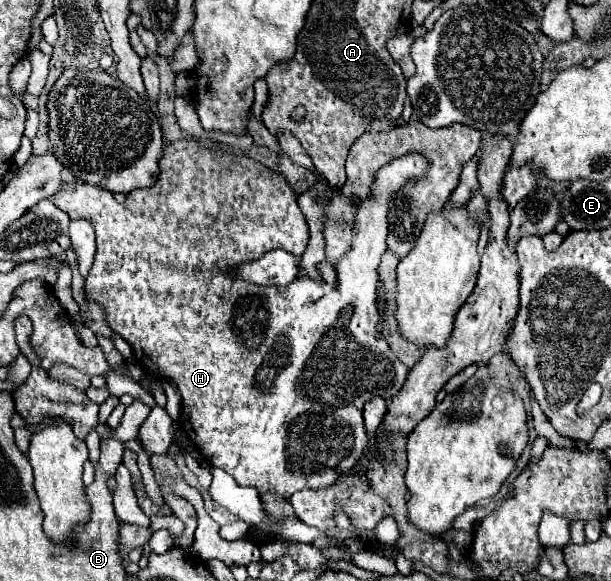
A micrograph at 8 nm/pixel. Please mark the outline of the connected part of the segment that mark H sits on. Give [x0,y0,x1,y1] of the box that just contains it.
[50,140,430,498]

